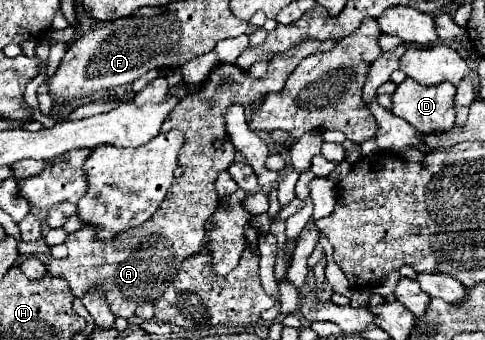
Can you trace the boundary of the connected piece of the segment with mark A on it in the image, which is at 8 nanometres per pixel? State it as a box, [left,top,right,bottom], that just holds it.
[54,38,336,318]

